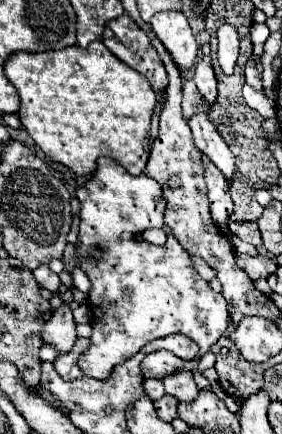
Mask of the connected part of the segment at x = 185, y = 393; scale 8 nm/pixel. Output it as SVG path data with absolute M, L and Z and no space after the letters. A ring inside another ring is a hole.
M179 370L163 380L165 392L169 396L175 396L179 402L193 402L199 394L199 388L193 380L193 374L189 370Z

